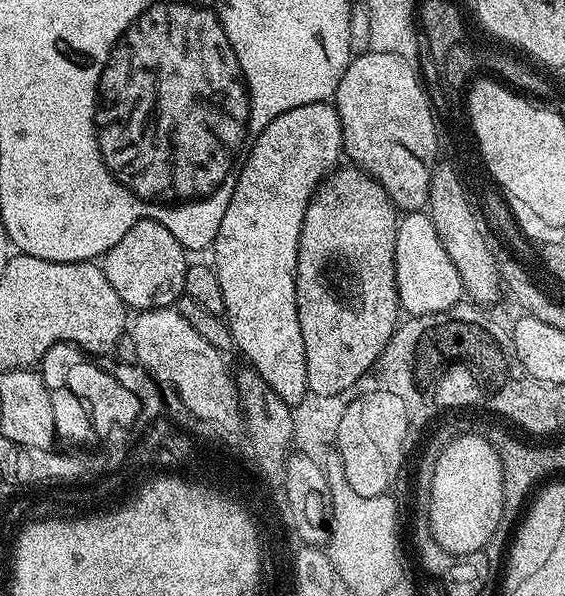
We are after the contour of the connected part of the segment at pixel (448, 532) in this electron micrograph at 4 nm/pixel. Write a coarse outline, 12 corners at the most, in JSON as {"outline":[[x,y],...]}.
{"outline":[[481,439],[441,455],[433,531],[484,551],[503,513],[497,455]]}

